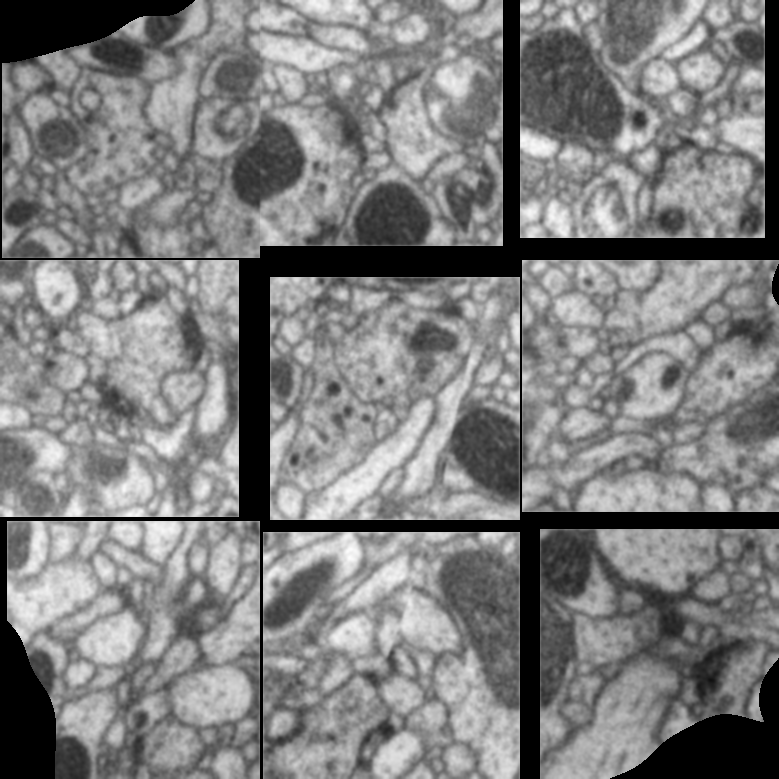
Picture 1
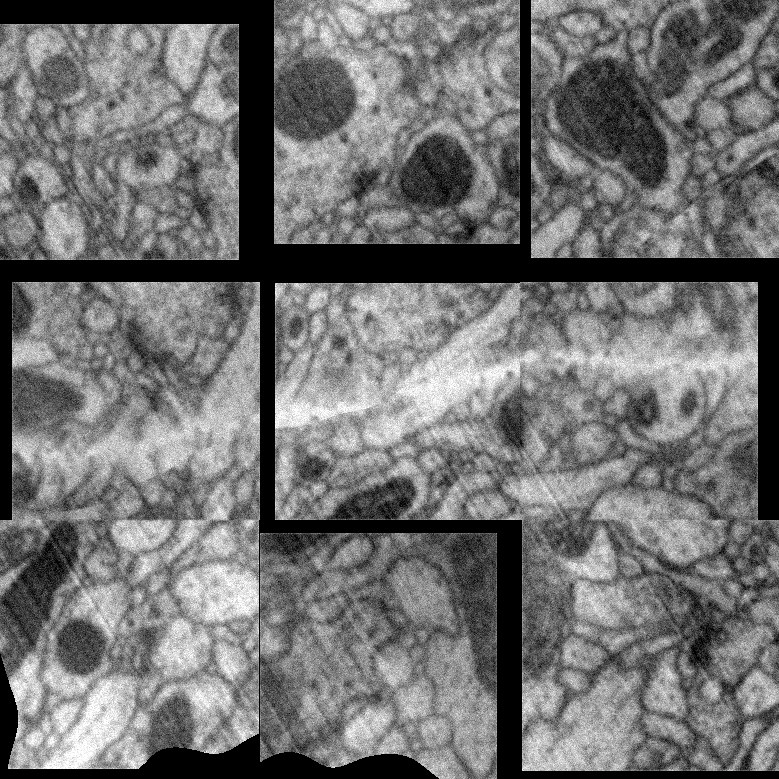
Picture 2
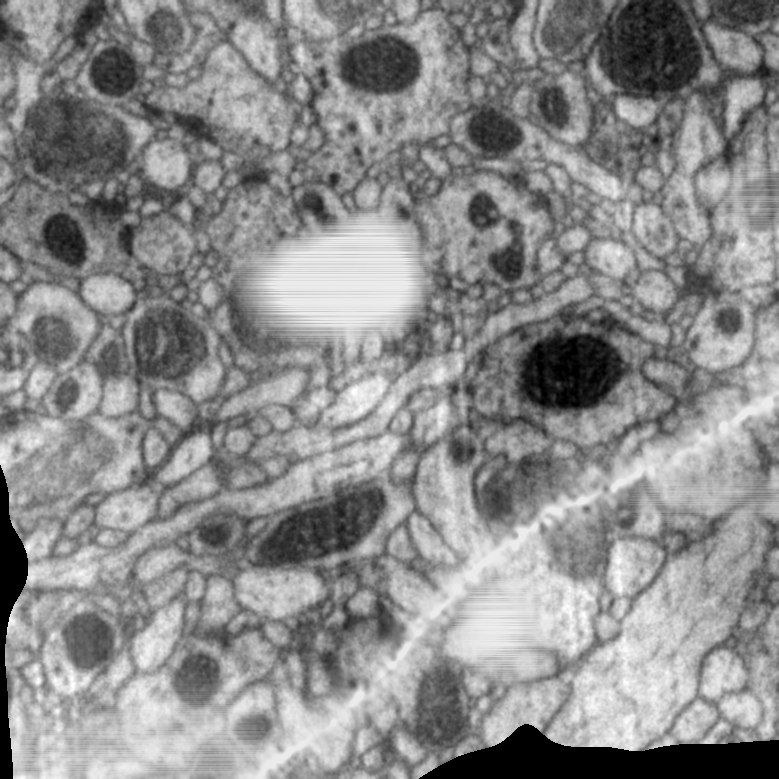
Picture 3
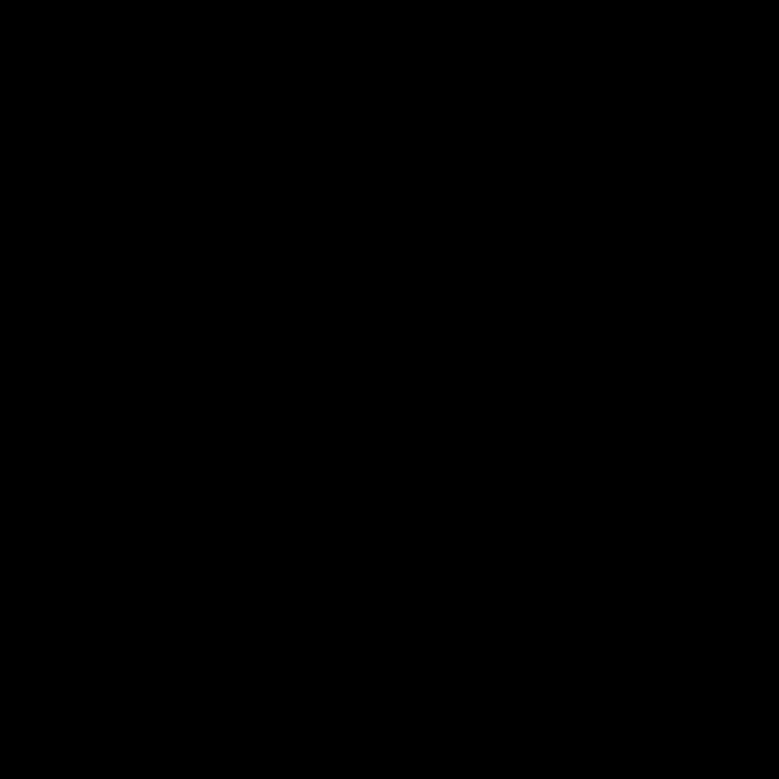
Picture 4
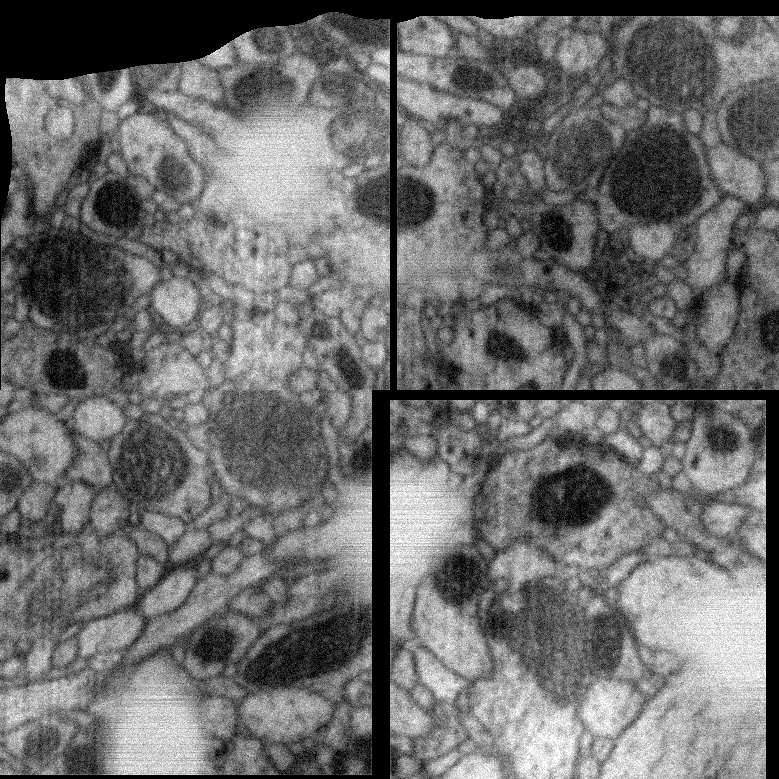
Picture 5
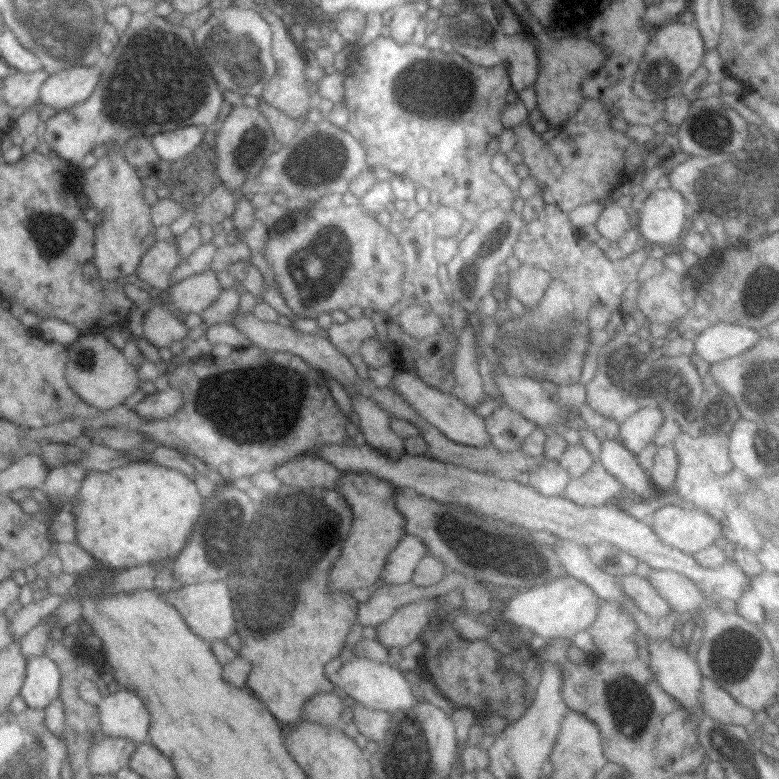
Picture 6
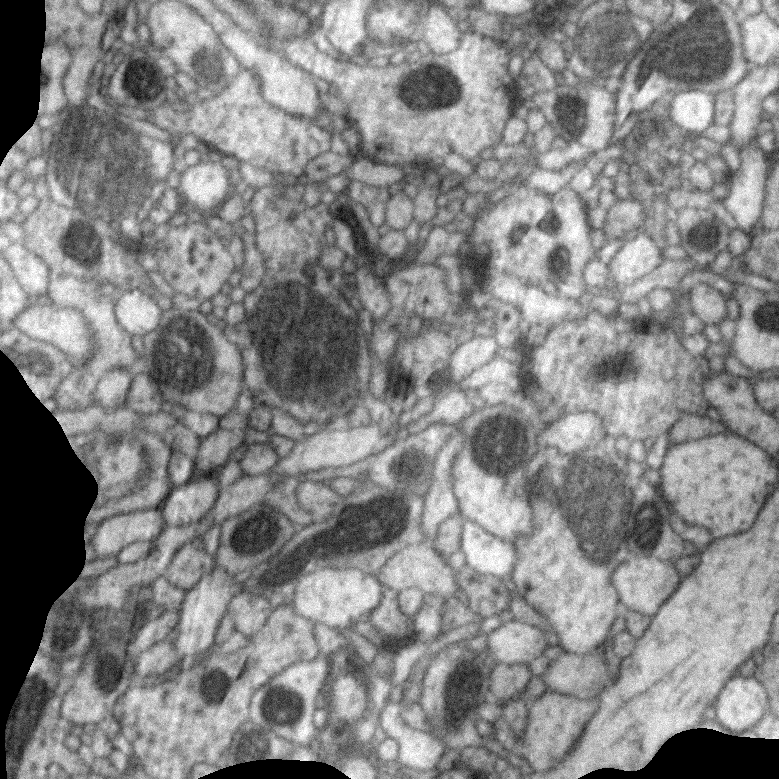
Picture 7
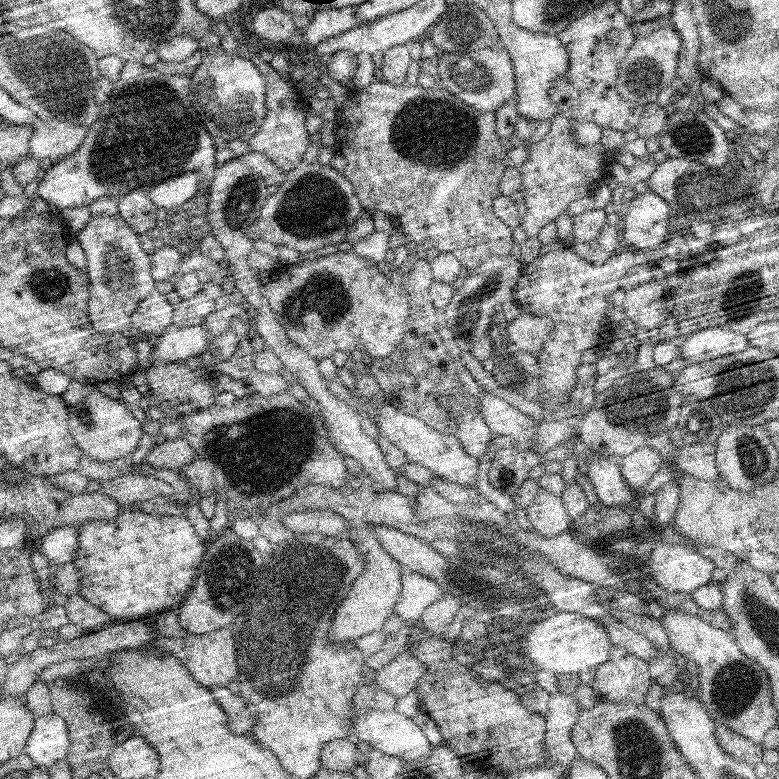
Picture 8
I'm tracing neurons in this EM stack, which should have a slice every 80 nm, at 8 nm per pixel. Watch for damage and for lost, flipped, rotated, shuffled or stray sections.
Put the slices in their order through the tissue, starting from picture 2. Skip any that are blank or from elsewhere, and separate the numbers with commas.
2, 1, 8, 6, 3, 5, 7

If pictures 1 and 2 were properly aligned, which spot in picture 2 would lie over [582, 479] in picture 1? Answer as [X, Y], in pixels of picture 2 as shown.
[593, 493]

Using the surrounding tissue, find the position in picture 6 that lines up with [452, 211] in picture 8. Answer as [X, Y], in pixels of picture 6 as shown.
[457, 169]

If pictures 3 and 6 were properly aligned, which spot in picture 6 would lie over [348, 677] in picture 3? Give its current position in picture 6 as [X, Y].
[481, 699]

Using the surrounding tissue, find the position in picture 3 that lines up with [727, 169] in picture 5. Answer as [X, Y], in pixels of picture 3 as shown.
[717, 39]

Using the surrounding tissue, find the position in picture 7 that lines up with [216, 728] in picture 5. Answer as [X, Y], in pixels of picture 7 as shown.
[243, 626]

